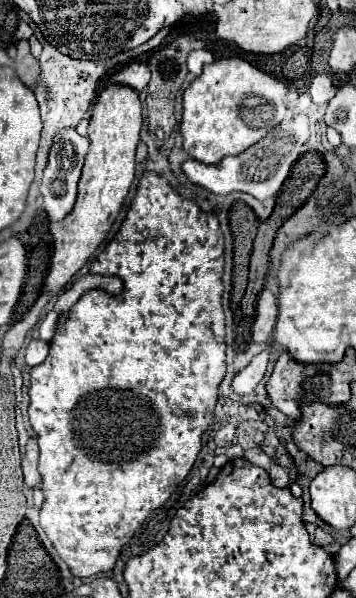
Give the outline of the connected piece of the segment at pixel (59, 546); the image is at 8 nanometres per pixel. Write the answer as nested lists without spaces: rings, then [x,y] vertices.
[[[144,170],[138,182],[136,196],[128,208],[128,214],[118,230],[118,234],[106,244],[106,248],[94,258],[90,266],[90,274],[98,276],[118,276],[124,284],[120,294],[108,294],[100,288],[88,290],[80,296],[80,300],[66,312],[60,314],[56,334],[50,344],[48,358],[32,368],[30,372],[30,422],[38,434],[40,444],[40,474],[42,474],[42,492],[46,496],[40,508],[40,526],[52,540],[58,556],[68,564],[72,576],[90,578],[100,572],[110,572],[118,560],[122,546],[134,536],[134,532],[142,526],[148,514],[168,502],[178,484],[188,476],[196,454],[200,452],[200,440],[206,428],[212,422],[214,406],[218,400],[218,386],[226,374],[224,362],[224,310],[222,310],[222,272],[224,272],[224,236],[218,226],[218,218],[212,212],[200,210],[200,206],[192,200],[182,198],[166,178],[158,172]]]

